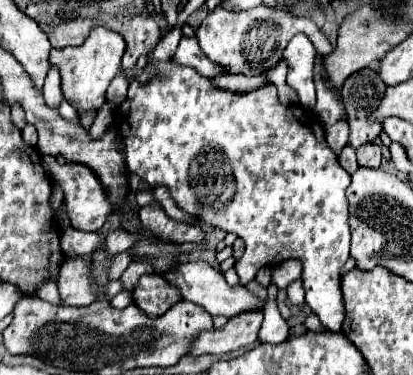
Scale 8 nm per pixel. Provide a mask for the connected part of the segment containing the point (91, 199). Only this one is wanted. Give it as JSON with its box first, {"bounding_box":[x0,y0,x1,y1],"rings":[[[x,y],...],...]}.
{"bounding_box":[42,155,112,231],"rings":[[[44,155],[42,161],[44,161],[44,169],[54,179],[58,179],[60,187],[64,189],[64,203],[66,203],[66,213],[68,213],[70,225],[80,231],[98,231],[104,225],[106,217],[112,213],[112,203],[108,201],[98,177],[86,165],[80,165],[80,163],[58,165],[56,159],[48,157],[48,155]]]}

